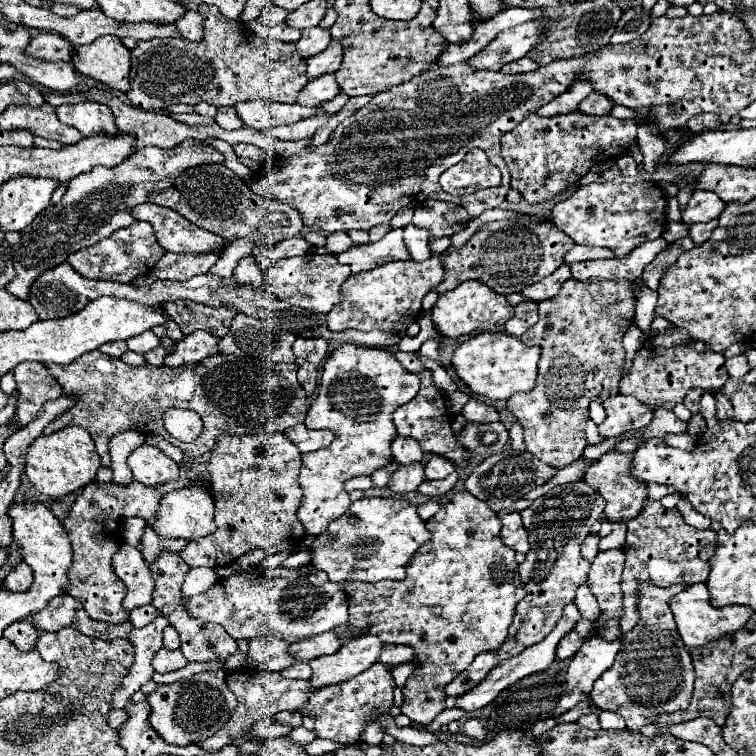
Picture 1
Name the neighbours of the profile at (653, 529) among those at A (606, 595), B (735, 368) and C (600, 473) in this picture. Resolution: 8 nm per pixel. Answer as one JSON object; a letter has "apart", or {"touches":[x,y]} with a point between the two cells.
{"A":{"touches":[621,593]},"B":"apart","C":{"touches":[640,511]}}

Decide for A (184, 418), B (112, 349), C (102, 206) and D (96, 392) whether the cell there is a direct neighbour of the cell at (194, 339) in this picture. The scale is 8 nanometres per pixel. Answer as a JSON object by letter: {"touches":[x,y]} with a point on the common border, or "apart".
{"A":"apart","B":"apart","C":"apart","D":{"touches":[190,363]}}

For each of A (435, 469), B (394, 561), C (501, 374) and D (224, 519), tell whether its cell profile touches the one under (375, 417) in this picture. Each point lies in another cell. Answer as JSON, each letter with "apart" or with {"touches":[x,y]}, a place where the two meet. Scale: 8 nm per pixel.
{"A":"apart","B":{"touches":[335,519]},"C":"apart","D":{"touches":[300,497]}}

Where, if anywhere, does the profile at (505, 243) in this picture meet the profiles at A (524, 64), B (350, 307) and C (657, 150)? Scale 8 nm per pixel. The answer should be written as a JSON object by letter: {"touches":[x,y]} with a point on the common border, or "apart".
{"A":"apart","B":{"touches":[443,276]},"C":"apart"}

